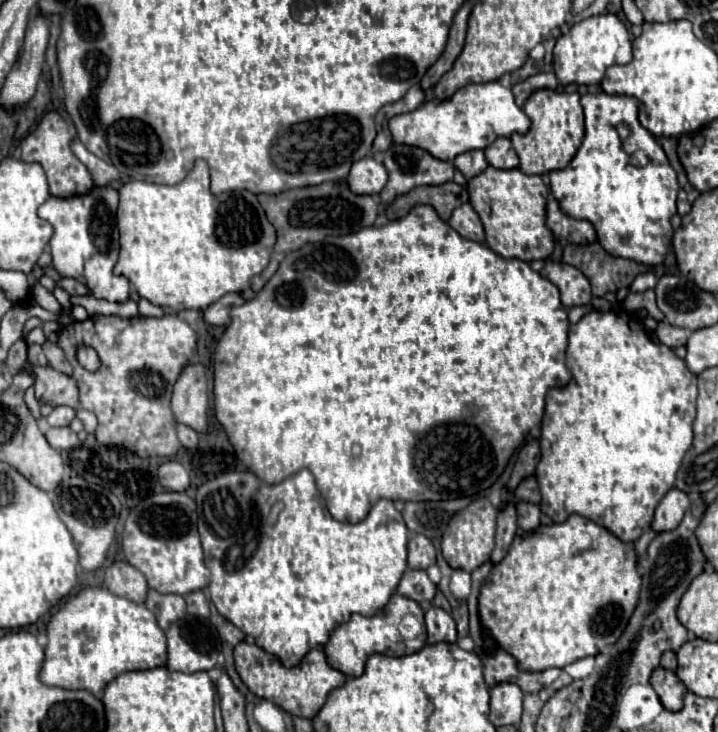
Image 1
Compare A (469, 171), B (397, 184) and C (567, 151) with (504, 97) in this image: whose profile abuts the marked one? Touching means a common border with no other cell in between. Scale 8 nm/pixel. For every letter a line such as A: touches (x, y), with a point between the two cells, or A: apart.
A: touches (466, 151)
B: touches (424, 149)
C: touches (529, 126)

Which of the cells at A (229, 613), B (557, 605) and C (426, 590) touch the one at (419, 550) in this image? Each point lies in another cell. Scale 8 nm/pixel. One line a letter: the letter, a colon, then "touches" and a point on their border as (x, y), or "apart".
A: touches (406, 551)
B: apart
C: touches (417, 569)

